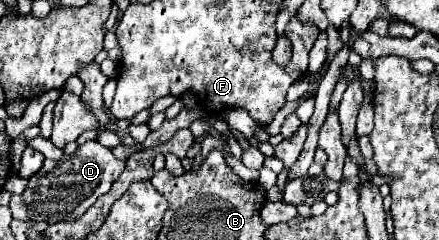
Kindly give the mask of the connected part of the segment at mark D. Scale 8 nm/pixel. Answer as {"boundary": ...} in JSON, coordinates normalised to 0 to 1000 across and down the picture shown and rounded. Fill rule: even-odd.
{"boundary":[[[200,583],[169,642],[146,642],[132,675],[100,667],[100,692],[68,742],[50,817],[82,925],[105,917],[109,933],[123,933],[137,917],[164,917],[187,900],[223,833],[223,817],[251,792],[282,692],[287,675],[269,667],[251,617],[237,617],[219,583]]]}

